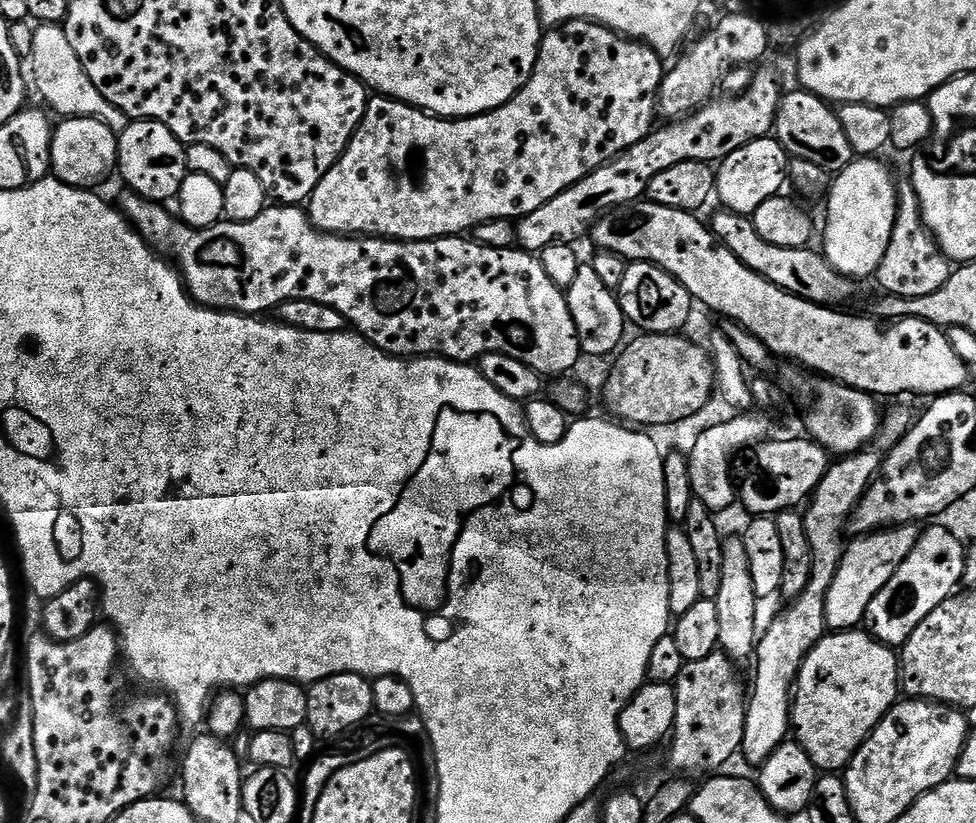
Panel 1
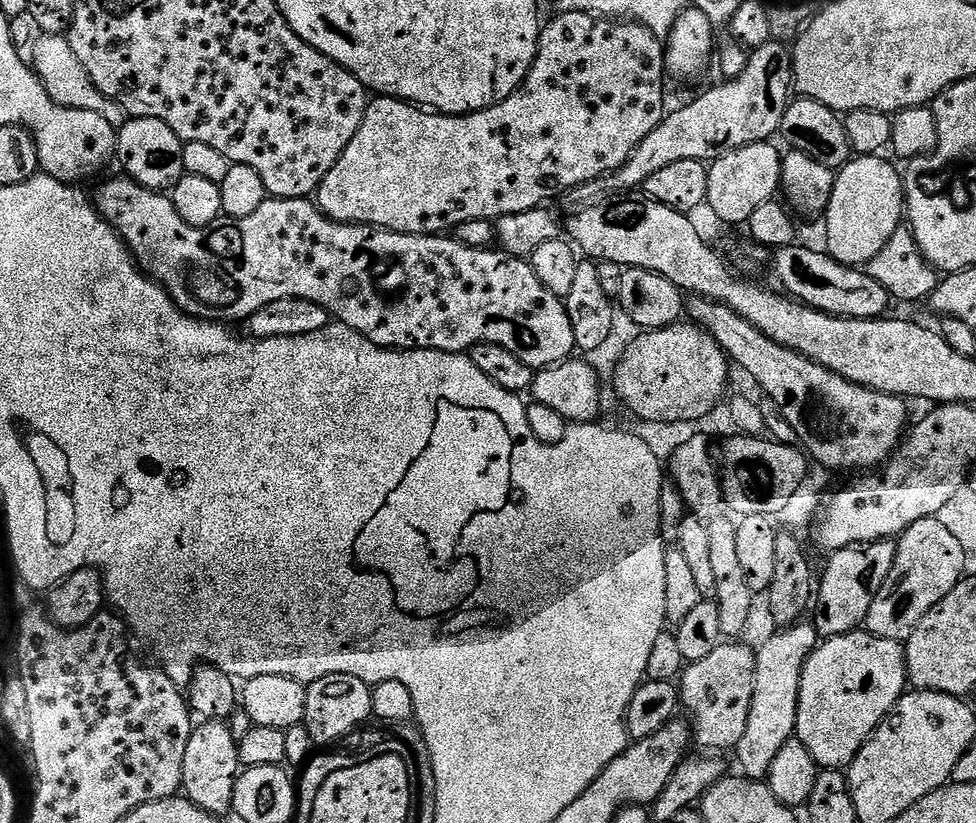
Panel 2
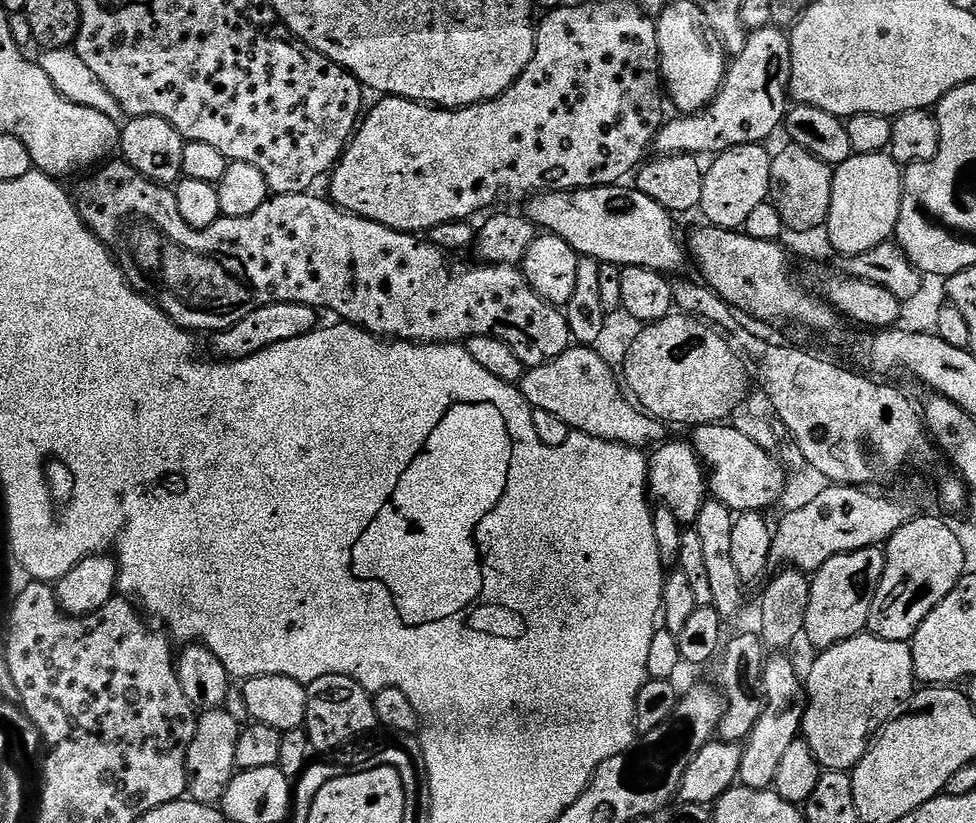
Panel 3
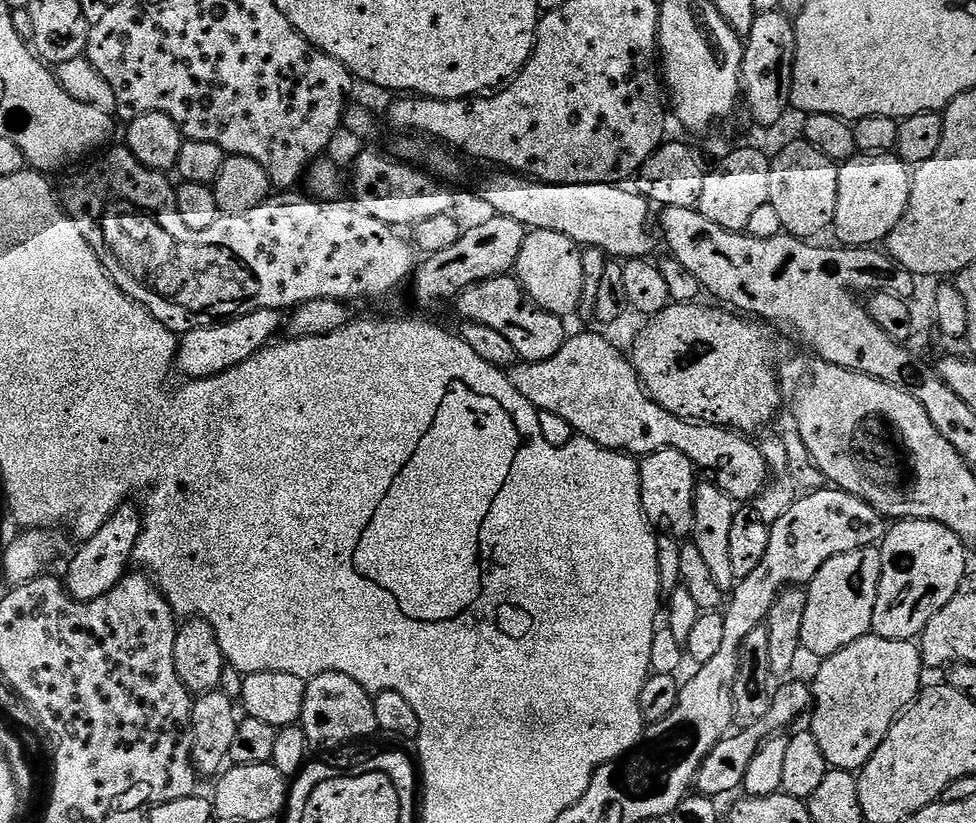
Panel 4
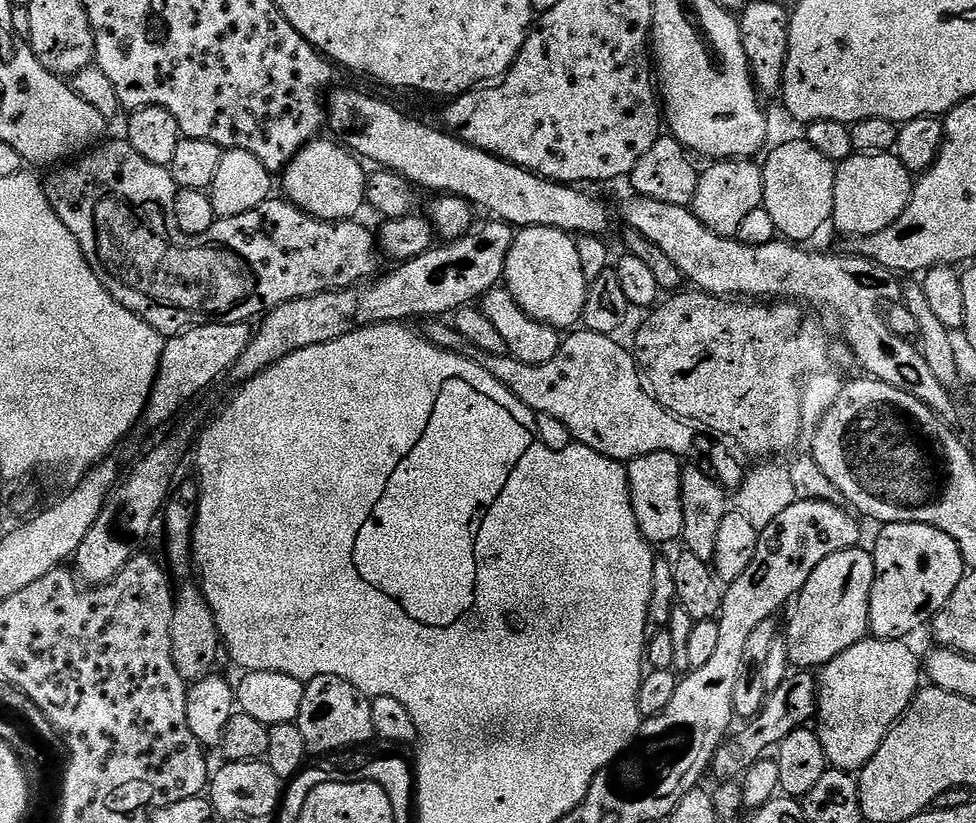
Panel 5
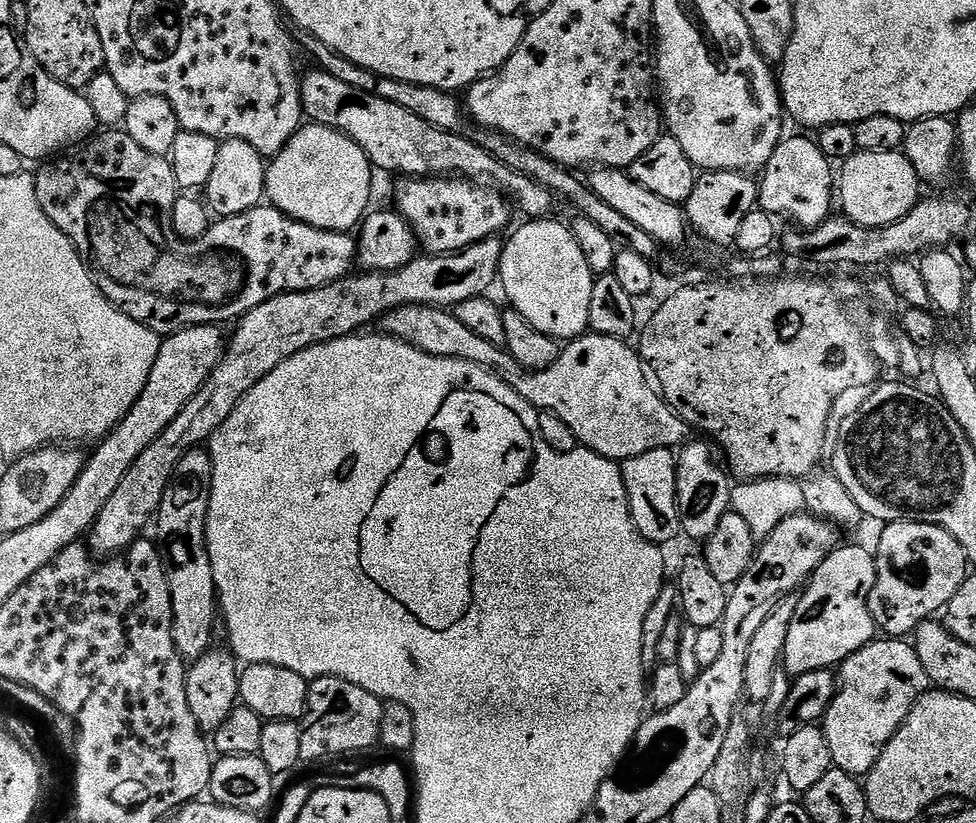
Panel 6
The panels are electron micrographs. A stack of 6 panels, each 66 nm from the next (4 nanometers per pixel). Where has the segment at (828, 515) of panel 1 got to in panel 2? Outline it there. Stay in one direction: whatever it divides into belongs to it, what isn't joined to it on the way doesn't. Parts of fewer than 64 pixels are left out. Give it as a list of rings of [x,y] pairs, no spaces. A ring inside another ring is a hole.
[[[797,622],[773,631],[773,636],[761,648],[755,649],[754,702],[750,706],[750,718],[746,718],[742,742],[738,742],[734,749],[736,760],[740,763],[739,771],[749,780],[763,781],[770,766],[774,766],[774,758],[778,758],[782,746],[795,737],[802,670],[809,654],[818,646],[815,623],[804,623]]]

